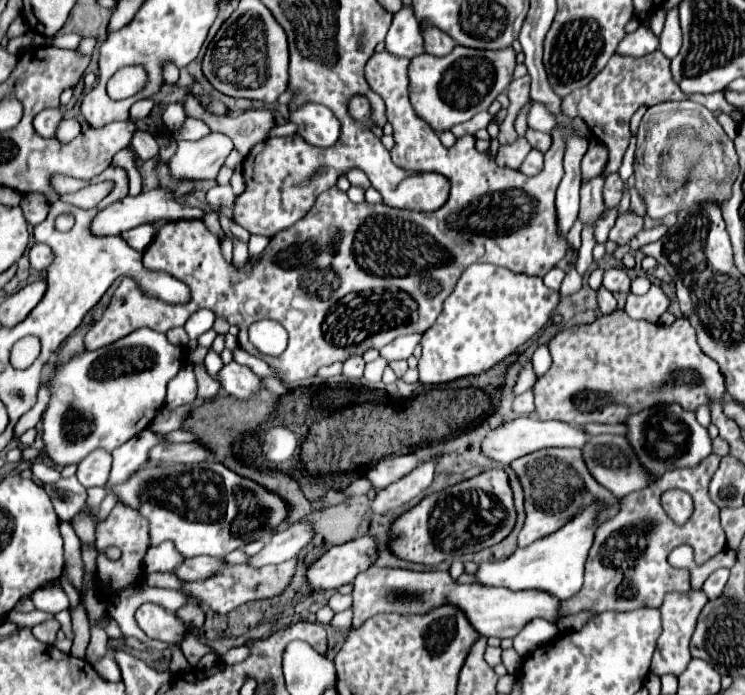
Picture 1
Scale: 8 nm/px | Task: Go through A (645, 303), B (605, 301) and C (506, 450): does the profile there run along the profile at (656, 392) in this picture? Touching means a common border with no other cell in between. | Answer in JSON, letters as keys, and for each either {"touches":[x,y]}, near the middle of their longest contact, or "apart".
{"A":{"touches":[638,319]},"B":{"touches":[609,312]},"C":{"touches":[558,419]}}

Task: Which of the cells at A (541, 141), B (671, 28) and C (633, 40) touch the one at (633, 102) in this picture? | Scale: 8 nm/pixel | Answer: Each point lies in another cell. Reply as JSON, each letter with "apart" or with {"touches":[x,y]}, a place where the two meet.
{"A":"apart","B":{"touches":[663,55]},"C":{"touches":[635,57]}}

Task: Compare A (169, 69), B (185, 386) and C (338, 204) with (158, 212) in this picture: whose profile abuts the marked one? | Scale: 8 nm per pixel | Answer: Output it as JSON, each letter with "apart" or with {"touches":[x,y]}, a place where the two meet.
{"A":"apart","B":"apart","C":{"touches":[185,219]}}

